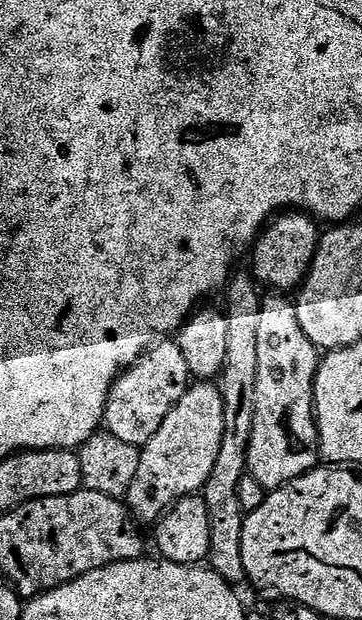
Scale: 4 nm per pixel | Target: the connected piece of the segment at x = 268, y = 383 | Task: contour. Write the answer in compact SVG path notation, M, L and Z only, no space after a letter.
M284 295L268 296L261 300L258 315L258 391L254 395L254 431L250 435L248 473L262 483L264 490L271 491L281 489L287 481L293 481L321 464L314 383L322 353L306 339L306 331L302 331L298 323L295 304L289 298L287 301Z

